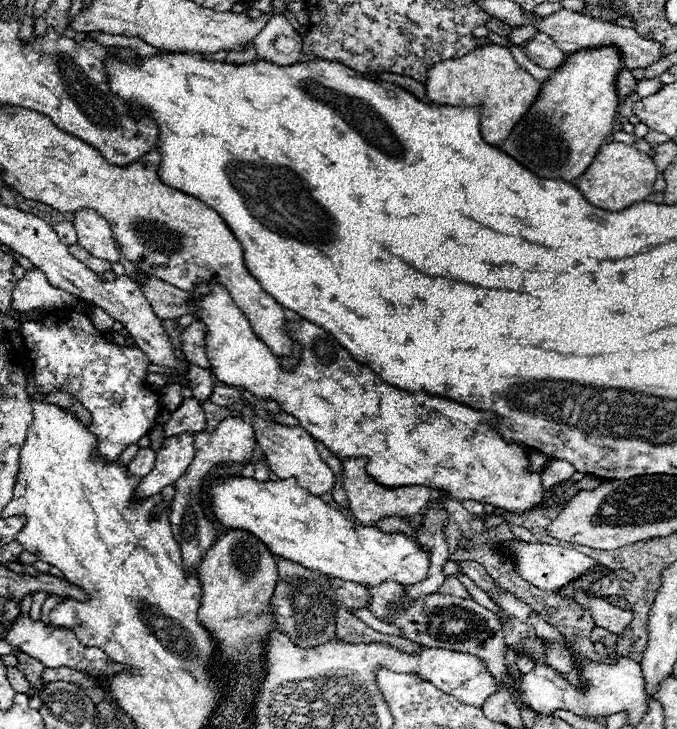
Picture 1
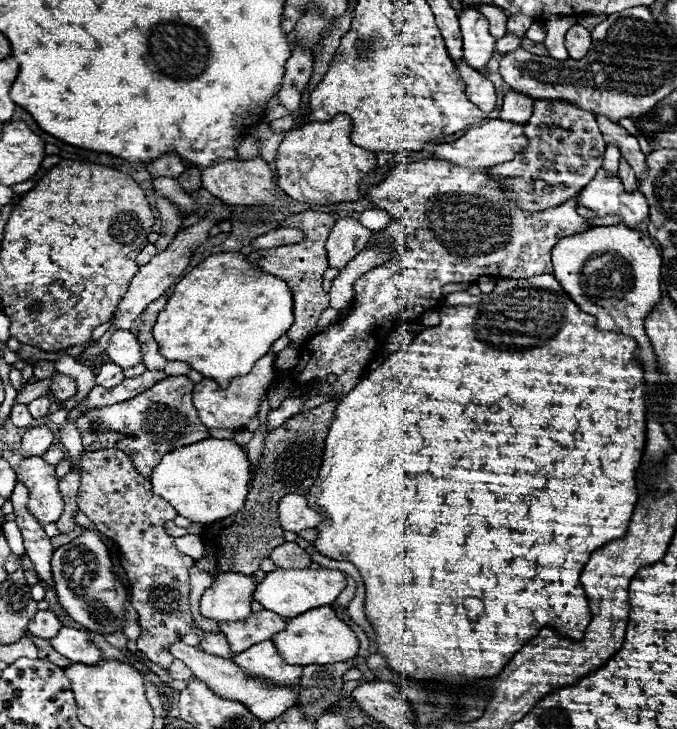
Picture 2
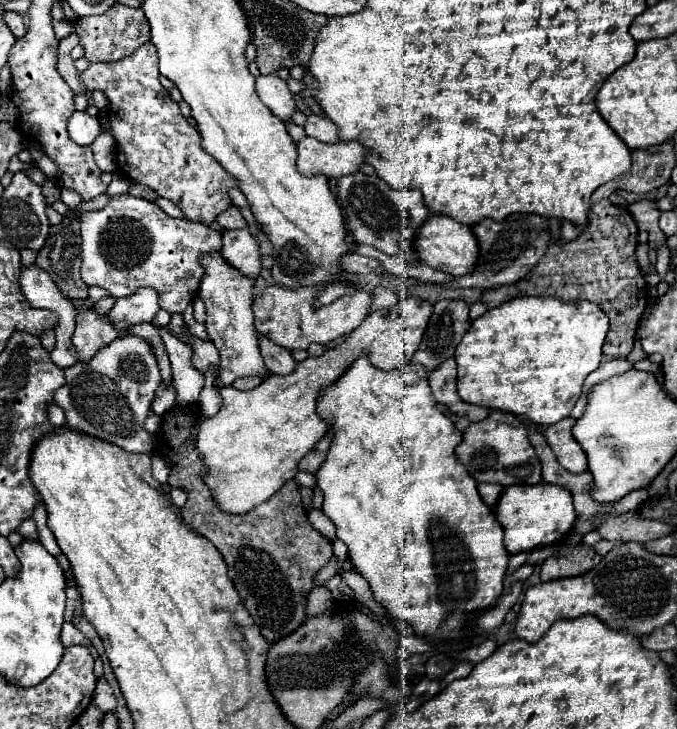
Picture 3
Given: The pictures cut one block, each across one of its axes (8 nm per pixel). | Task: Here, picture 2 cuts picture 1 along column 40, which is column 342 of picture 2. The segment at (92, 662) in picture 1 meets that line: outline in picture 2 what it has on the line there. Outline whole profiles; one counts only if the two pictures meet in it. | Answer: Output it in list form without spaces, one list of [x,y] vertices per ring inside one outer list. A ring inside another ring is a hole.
[[[330,606],[314,608],[304,612],[302,616],[286,620],[286,630],[272,636],[280,656],[294,666],[310,666],[310,664],[336,664],[348,662],[358,652],[358,638],[356,634],[334,614]]]

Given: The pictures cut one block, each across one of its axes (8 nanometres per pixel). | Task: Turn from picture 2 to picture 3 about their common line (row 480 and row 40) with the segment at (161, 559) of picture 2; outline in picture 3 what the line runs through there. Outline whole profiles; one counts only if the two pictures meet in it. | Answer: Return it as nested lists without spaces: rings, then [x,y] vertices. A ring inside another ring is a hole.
[[[114,4],[102,16],[86,16],[76,22],[76,34],[80,36],[80,44],[86,50],[86,58],[90,62],[118,62],[138,50],[142,44],[150,42],[150,26],[146,14],[140,8],[128,8],[122,4]]]

